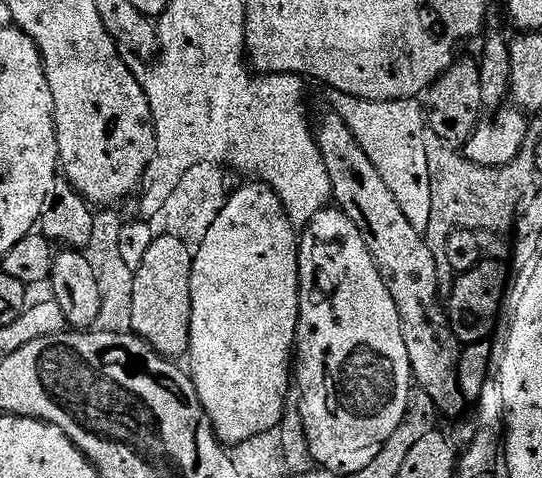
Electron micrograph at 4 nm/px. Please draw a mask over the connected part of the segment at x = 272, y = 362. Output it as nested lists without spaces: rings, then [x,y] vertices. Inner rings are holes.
[[[244,182],[240,189],[236,193],[229,195],[224,201],[222,210],[218,214],[218,218],[214,218],[214,226],[210,226],[210,230],[206,230],[206,238],[200,245],[195,249],[194,259],[192,262],[192,277],[190,278],[190,298],[192,299],[192,313],[190,314],[190,346],[186,353],[186,360],[192,363],[192,368],[190,367],[190,375],[194,386],[198,390],[198,398],[202,402],[202,406],[206,410],[206,414],[210,418],[212,423],[212,428],[216,432],[216,435],[220,437],[221,441],[225,445],[235,446],[237,444],[242,444],[248,439],[254,438],[256,435],[262,434],[264,431],[273,431],[279,429],[280,420],[284,417],[284,410],[286,405],[289,403],[290,397],[288,397],[288,384],[290,388],[290,381],[294,376],[294,349],[296,347],[296,327],[300,321],[300,249],[298,247],[298,232],[297,229],[292,227],[290,218],[286,214],[284,209],[284,203],[278,198],[278,194],[274,194],[274,190],[269,184],[262,184],[259,182]]]

